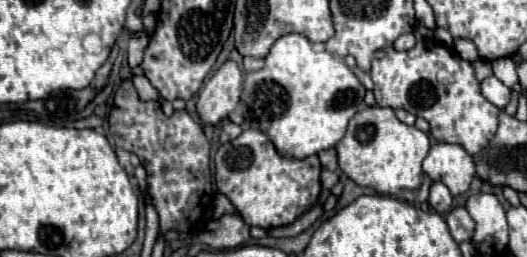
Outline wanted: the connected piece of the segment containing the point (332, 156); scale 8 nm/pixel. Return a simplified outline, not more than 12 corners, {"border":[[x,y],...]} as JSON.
{"border":[[335,150],[319,152],[321,166],[335,172],[337,154]]}

